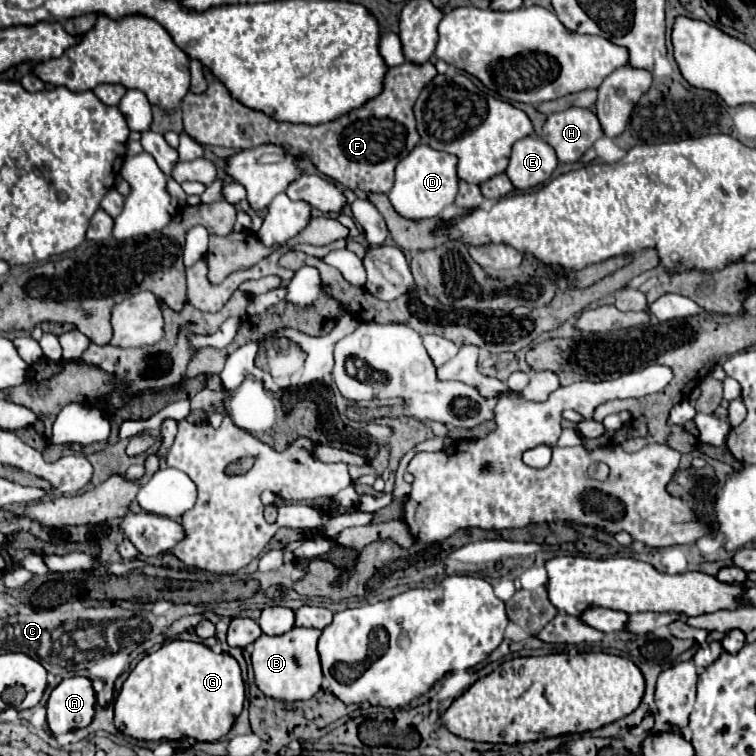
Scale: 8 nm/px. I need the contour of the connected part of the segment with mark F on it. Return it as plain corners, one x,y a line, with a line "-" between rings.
403,63
399,67
391,67
385,77
385,89
379,97
331,123
313,127
275,121
265,113
253,111
231,99
223,83
211,81
205,93
187,93
183,99
183,127
189,137
203,145
219,145
229,149
251,149
265,143
289,145
291,149
311,157
323,175
347,189
387,193
393,187
395,165
401,161
401,153
405,157
419,145
421,137
417,135
413,103
435,75
437,71
433,63

